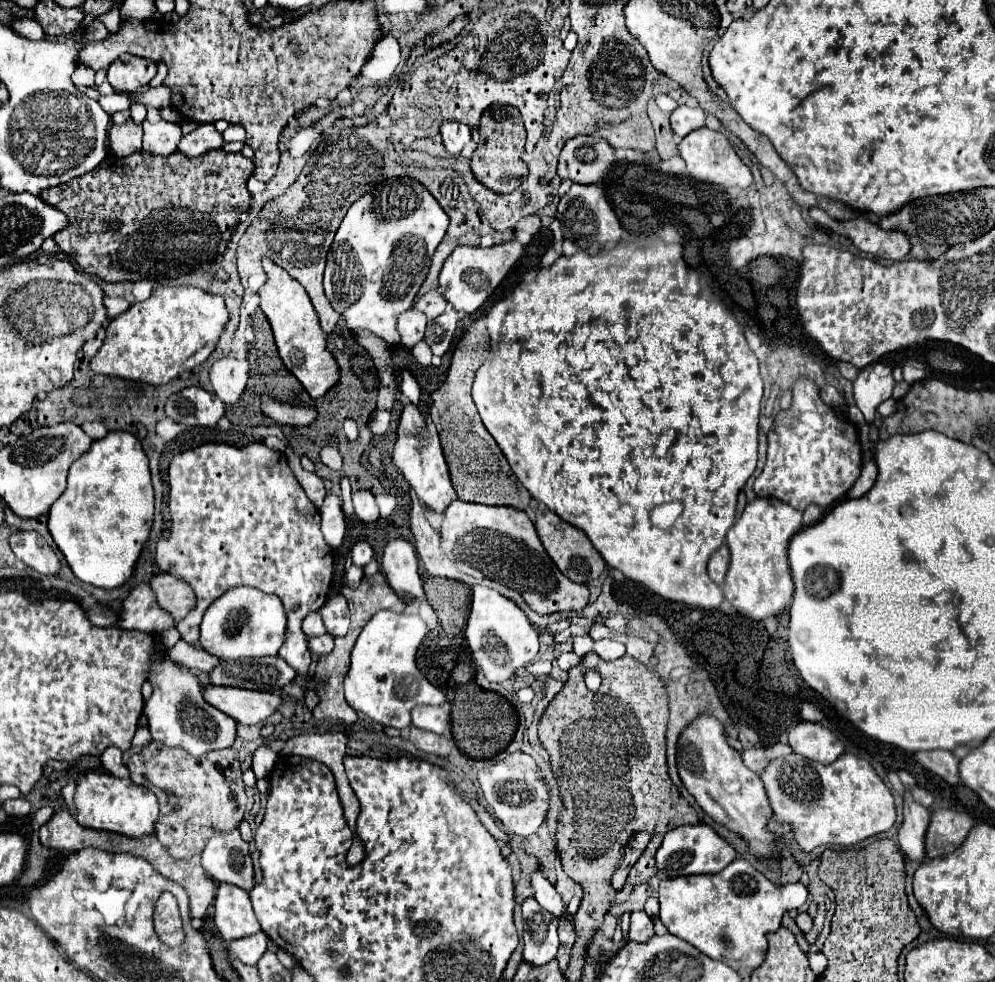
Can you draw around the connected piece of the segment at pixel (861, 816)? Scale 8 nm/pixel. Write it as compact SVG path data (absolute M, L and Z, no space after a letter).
M791 753L789 757L779 757L769 761L761 771L761 781L765 785L769 805L773 809L773 819L779 825L789 825L795 843L801 851L809 853L821 845L855 845L871 835L887 831L895 823L895 805L893 795L879 779L869 762L858 755L843 753L833 765L817 765L817 761L805 761L805 757Z

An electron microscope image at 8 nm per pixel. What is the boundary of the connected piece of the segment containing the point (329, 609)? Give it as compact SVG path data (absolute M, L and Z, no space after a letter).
M331 595L325 605L321 607L321 615L323 615L323 623L327 627L327 633L337 637L337 635L345 635L349 629L349 609L347 609L347 601L343 595Z

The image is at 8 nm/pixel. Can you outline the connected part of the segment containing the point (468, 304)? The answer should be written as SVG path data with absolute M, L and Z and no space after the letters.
M507 241L501 245L493 245L489 249L471 247L471 245L455 247L455 251L443 263L443 269L439 275L439 287L443 289L443 297L447 299L447 303L453 309L473 313L475 309L479 309L485 303L485 299L503 281L503 277L515 265L515 261L521 257L521 253L523 253L523 245L519 241Z

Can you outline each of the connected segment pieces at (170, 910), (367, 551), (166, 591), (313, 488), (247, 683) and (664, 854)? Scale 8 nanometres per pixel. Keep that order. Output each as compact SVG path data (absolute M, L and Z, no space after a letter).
M163 893L155 907L155 929L157 935L167 945L179 945L183 941L183 929L181 929L181 917L177 911L177 901L171 893Z
M357 541L353 545L353 549L351 549L351 555L353 555L353 563L355 565L365 567L373 557L373 549L371 549L371 545L367 541Z
M161 573L161 575L153 575L149 583L159 599L159 605L167 609L175 617L175 621L183 619L189 613L189 609L193 609L195 595L185 581L175 579L173 575Z
M285 449L285 457L287 457L289 467L291 467L291 471L295 473L297 481L301 483L303 491L305 491L307 497L313 501L313 505L319 509L319 507L321 507L321 501L325 499L323 481L321 481L315 473L307 473L307 471L301 467L301 461L299 461L299 457L293 453L293 449Z
M257 657L221 661L211 673L211 683L257 691L277 691L293 681L295 675L297 673L281 657Z
M697 823L697 825L681 825L681 827L665 833L663 843L659 845L659 849L655 853L655 863L657 863L657 869L665 877L673 879L673 877L681 877L681 875L717 873L717 871L725 869L735 857L737 857L735 849L725 839L721 839L709 825Z

